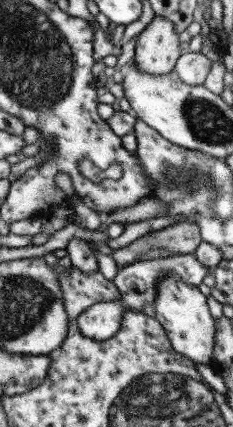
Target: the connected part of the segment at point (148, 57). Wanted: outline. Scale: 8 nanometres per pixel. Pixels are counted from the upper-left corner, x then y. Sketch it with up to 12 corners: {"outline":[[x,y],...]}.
{"outline":[[163,17],[136,36],[134,66],[145,74],[172,71],[183,47]]}

